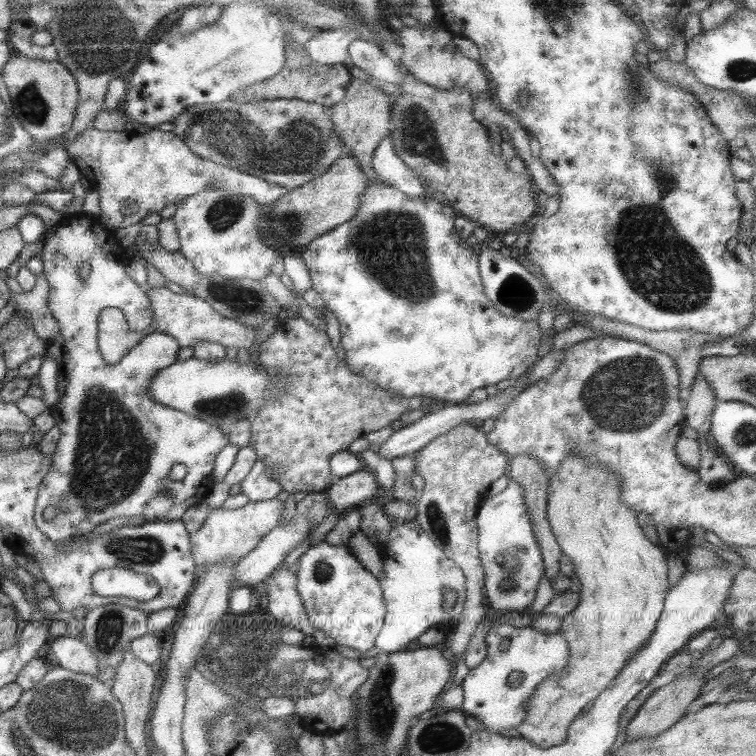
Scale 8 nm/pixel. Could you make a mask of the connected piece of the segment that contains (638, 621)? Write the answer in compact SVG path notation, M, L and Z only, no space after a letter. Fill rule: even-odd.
M577 453L565 455L565 459L557 465L557 471L549 475L547 481L547 522L560 552L571 562L573 576L579 581L580 587L577 589L577 607L561 620L561 628L556 631L567 645L565 666L559 674L536 687L534 695L529 698L525 719L516 728L523 740L539 748L563 742L569 723L612 683L625 661L647 643L662 612L663 600L669 588L665 552L643 535L635 511L621 501L619 492L621 483L613 473L595 463L585 463Z

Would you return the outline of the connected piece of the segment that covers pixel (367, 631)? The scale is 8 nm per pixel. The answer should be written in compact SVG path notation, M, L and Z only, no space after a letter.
M318 543L299 556L298 563L296 590L311 627L321 629L335 645L347 646L357 652L373 648L385 615L385 600L376 577L361 567L345 545Z

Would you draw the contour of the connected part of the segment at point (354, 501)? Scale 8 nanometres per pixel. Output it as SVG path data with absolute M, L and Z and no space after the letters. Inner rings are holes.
M361 469L332 482L323 494L328 506L343 514L345 509L375 498L377 491L379 484L374 474L368 469Z

